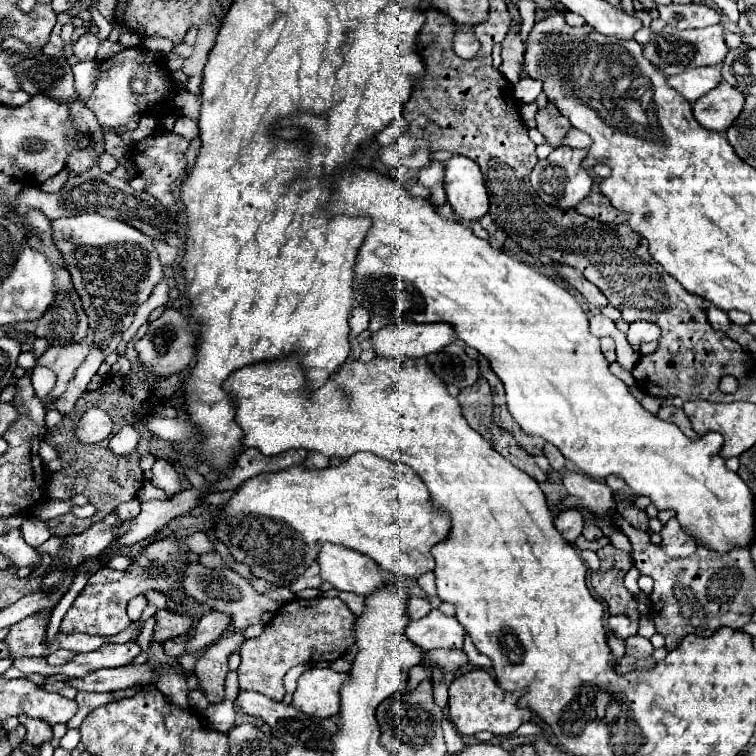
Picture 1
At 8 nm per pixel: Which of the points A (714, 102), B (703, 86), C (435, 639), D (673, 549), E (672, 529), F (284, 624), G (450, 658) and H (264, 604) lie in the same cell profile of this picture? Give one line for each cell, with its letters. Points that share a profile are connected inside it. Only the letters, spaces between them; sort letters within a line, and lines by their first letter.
A
B
C
D E
F
G
H

